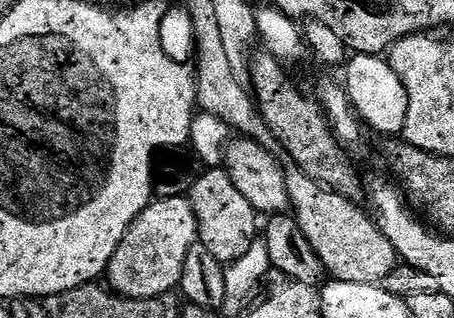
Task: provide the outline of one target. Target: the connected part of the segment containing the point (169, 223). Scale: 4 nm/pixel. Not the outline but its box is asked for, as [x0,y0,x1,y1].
[107,198,197,299]

